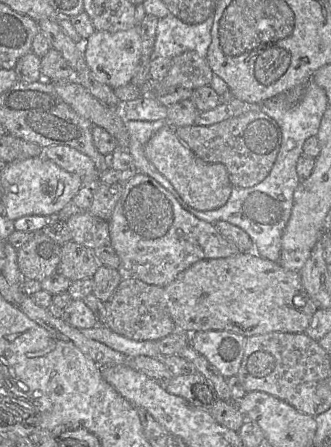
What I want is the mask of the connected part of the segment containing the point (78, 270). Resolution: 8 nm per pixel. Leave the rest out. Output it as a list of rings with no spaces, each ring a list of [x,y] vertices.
[[[68,241],[61,246],[61,260],[57,272],[71,281],[92,278],[100,264],[93,249]]]

